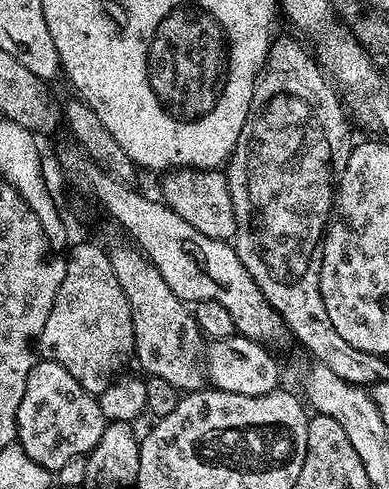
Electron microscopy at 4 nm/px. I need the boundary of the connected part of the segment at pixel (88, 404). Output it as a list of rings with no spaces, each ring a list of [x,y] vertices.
[[[51,359],[35,362],[26,378],[24,397],[20,401],[16,443],[24,449],[24,453],[28,453],[28,457],[32,457],[32,461],[36,461],[36,465],[40,465],[45,471],[57,473],[60,465],[64,465],[70,458],[89,455],[90,450],[100,441],[107,422],[99,400],[88,394],[80,385],[80,381],[76,381],[76,377],[72,377],[72,373],[64,369],[64,365],[53,363]]]

